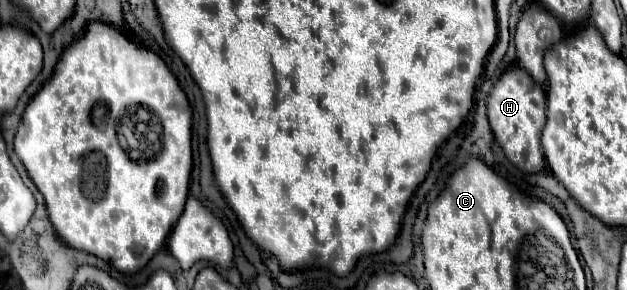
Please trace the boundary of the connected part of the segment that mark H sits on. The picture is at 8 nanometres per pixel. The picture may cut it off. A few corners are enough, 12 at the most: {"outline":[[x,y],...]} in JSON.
{"outline":[[521,66],[505,70],[487,118],[523,172],[545,168],[547,96]]}

